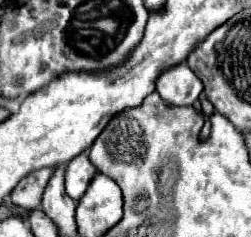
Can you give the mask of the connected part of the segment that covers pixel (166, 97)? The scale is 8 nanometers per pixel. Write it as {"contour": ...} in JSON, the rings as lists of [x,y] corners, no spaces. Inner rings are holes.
{"contour":[[[182,62],[160,74],[156,90],[168,106],[192,106],[202,94],[202,82],[188,64]]]}

